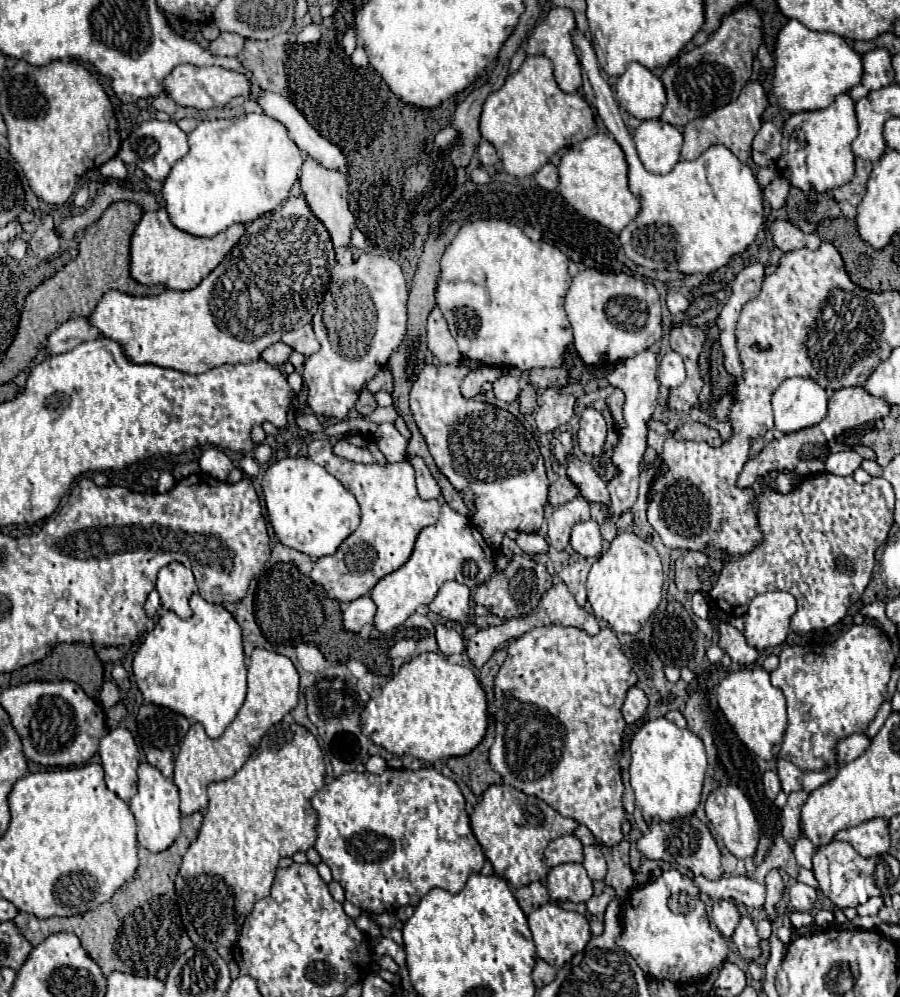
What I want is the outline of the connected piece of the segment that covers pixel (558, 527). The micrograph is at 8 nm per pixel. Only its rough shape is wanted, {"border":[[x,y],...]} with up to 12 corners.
{"border":[[581,496],[557,506],[547,522],[549,542],[557,550],[569,544],[573,524],[589,518]]}

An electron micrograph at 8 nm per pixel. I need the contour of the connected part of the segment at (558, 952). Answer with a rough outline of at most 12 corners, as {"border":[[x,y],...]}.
{"border":[[549,902],[527,916],[537,956],[563,966],[589,938],[587,918]]}

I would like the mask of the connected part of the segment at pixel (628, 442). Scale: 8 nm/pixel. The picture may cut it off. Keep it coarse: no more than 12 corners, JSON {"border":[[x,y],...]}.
{"border":[[657,356],[617,362],[607,382],[625,394],[607,484],[609,516],[637,500],[647,422],[657,406]]}

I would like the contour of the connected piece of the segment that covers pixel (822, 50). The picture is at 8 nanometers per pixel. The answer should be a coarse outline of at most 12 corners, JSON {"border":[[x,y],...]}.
{"border":[[789,20],[775,40],[779,108],[827,108],[863,74],[835,34]]}

